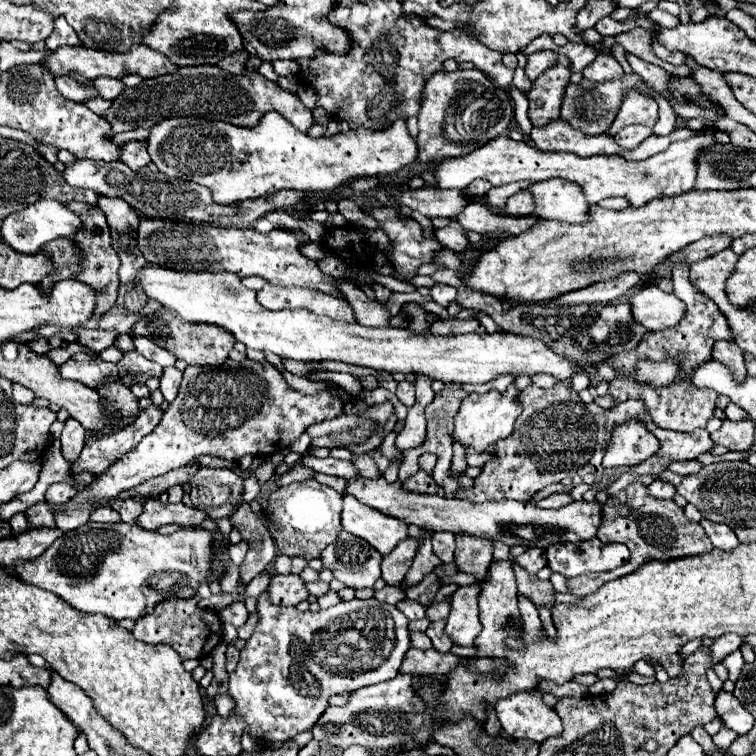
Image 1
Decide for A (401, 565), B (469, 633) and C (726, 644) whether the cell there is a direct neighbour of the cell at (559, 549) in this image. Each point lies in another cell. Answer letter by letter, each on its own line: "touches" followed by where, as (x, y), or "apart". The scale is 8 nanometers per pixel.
A: apart
B: apart
C: apart

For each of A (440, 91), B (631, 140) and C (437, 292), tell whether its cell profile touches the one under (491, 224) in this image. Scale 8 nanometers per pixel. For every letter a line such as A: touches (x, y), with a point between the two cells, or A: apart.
A: apart
B: apart
C: apart

